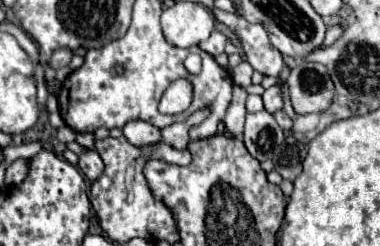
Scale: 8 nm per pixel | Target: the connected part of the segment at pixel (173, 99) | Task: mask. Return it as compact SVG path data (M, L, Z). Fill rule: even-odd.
M188 80L172 82L160 100L160 112L176 114L178 110L184 110L184 90L192 90L192 84Z

